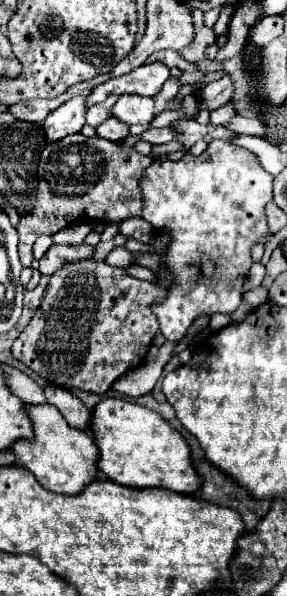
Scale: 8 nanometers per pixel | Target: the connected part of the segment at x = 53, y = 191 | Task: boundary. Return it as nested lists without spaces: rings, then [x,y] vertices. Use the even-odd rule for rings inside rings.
[[[69,135],[63,141],[49,143],[41,151],[41,171],[39,171],[39,191],[37,191],[37,203],[29,213],[19,215],[19,259],[23,267],[29,267],[33,261],[31,247],[35,239],[41,233],[53,235],[55,231],[69,227],[75,221],[89,219],[89,221],[103,221],[109,217],[111,223],[117,223],[125,217],[139,217],[141,215],[141,189],[137,187],[137,179],[141,179],[141,173],[149,167],[149,161],[153,161],[147,155],[137,153],[135,149],[123,149],[117,143],[111,143],[101,137],[83,137],[83,135]]]

